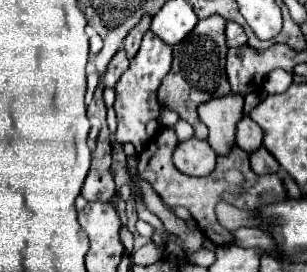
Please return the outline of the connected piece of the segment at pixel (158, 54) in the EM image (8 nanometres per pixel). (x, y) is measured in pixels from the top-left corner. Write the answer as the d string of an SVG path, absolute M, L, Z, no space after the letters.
M148 31L142 39L140 51L136 53L136 57L130 61L130 67L122 73L120 81L116 83L116 87L105 88L103 99L106 106L113 106L116 109L116 117L118 117L118 129L114 133L114 139L118 143L132 143L136 147L138 153L142 153L142 149L148 143L148 135L146 135L146 123L152 119L160 117L160 105L158 105L158 97L156 91L164 79L164 75L170 71L172 67L172 47L166 45L160 37L154 37L152 31Z

